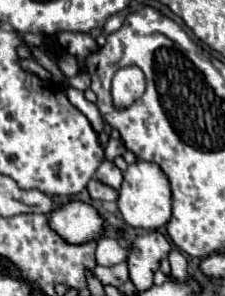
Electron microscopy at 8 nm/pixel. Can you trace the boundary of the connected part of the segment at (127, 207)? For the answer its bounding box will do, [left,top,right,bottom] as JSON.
[117,160,171,232]

